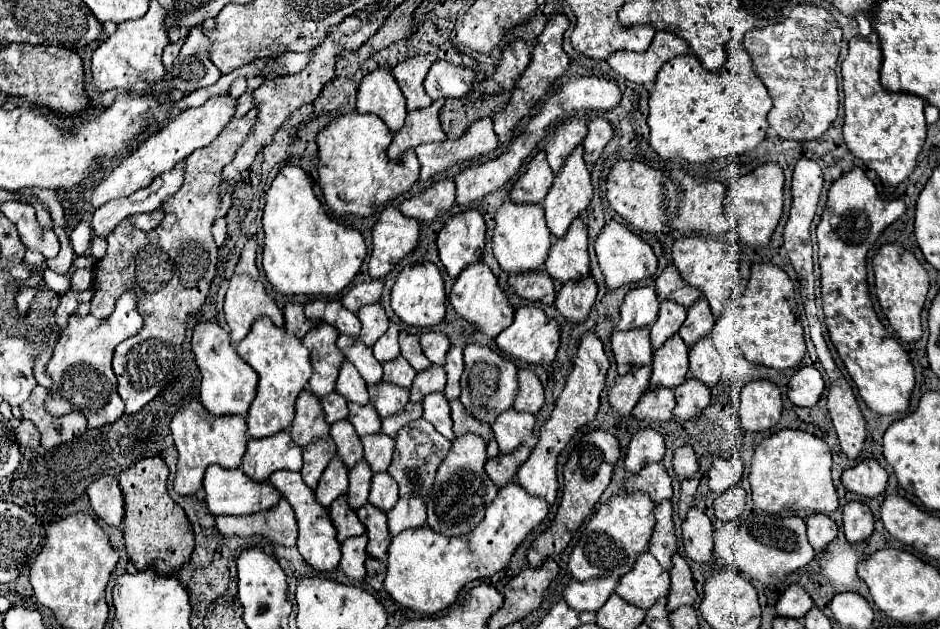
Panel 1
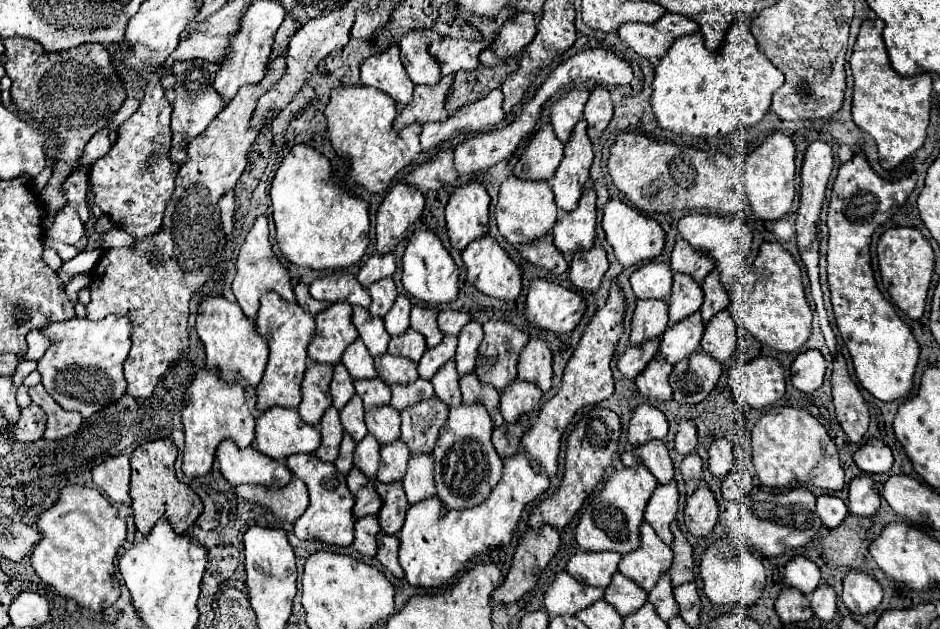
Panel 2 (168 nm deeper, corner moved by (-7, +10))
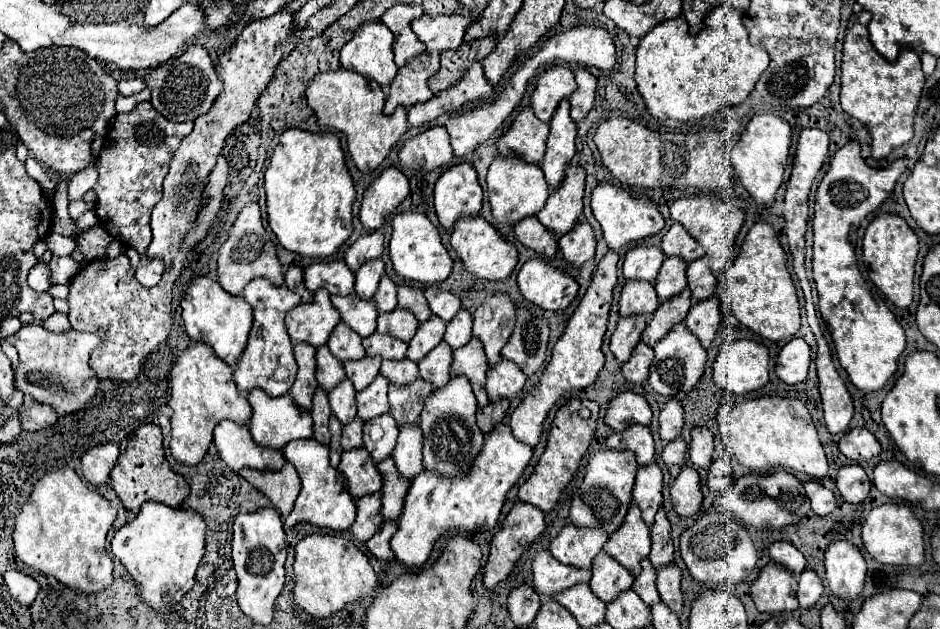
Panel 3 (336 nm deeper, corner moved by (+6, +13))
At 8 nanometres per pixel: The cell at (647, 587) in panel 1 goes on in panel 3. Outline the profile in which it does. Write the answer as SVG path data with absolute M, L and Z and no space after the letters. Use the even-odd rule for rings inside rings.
M631 504L623 526L619 532L609 536L603 550L621 566L625 566L635 578L641 574L641 560L651 552L651 536L637 504Z

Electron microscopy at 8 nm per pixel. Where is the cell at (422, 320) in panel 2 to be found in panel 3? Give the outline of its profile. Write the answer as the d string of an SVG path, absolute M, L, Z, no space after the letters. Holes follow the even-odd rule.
M399 286L397 298L399 298L399 308L413 312L419 322L427 322L431 318L431 310L427 306L423 290L409 288L409 286Z

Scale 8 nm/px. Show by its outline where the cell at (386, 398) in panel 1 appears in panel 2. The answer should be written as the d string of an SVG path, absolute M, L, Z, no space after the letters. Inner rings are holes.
M386 353L384 357L374 357L376 363L376 371L380 375L380 379L384 379L388 385L394 383L412 383L418 379L418 371L416 371L416 363L412 363L410 359Z

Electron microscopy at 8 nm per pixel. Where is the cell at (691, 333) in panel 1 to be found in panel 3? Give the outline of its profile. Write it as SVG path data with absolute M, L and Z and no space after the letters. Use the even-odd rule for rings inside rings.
M707 256L691 262L687 266L687 280L689 280L689 290L691 290L691 300L701 302L707 300L711 296L715 296L715 288L717 288L717 280L709 270L709 262Z

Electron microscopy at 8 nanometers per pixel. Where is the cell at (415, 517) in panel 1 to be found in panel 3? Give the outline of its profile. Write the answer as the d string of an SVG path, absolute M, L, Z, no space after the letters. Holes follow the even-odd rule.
M401 428L399 430L399 440L393 452L395 468L399 470L401 478L413 480L417 474L423 472L423 462L421 462L421 450L423 450L423 436L421 428Z

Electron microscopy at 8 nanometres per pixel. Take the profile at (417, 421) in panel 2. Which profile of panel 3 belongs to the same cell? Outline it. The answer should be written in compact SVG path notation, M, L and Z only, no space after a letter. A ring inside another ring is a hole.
M419 382L407 384L407 386L389 386L389 404L391 404L391 416L397 420L397 426L407 424L419 424L421 422L421 410L425 400L431 396L435 388L431 384Z

